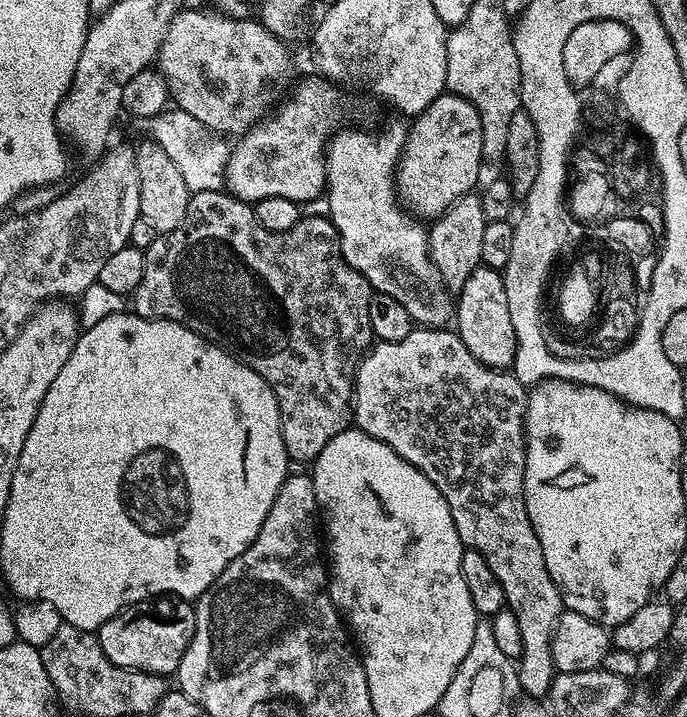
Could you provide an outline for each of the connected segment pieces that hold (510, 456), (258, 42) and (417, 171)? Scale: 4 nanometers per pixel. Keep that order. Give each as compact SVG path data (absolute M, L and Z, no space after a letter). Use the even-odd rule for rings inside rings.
M423 326L413 327L410 334L406 334L406 338L402 338L402 342L376 342L369 347L368 351L360 357L356 365L356 375L352 377L352 420L355 427L361 432L370 434L370 438L378 438L378 442L386 442L386 446L390 446L390 450L397 452L402 458L406 458L406 462L410 462L410 466L414 466L422 474L426 474L426 478L430 478L430 482L434 482L434 486L438 486L438 494L442 494L442 498L446 498L446 506L450 506L450 518L454 518L454 526L458 526L458 538L464 543L465 549L482 554L482 558L486 558L486 566L490 566L490 570L494 570L494 578L498 578L498 582L502 585L502 594L507 609L514 614L518 621L518 630L522 635L522 654L517 661L517 685L525 692L524 694L531 699L543 699L549 689L552 688L553 678L555 676L555 668L553 666L552 638L553 632L557 628L558 618L564 611L564 603L560 597L558 586L554 582L554 578L550 578L550 570L546 570L546 558L542 558L542 546L538 546L538 534L534 534L534 526L530 526L530 514L526 514L526 502L524 501L524 479L526 478L526 434L524 433L524 415L526 414L526 406L528 405L529 389L519 378L511 371L503 368L491 368L482 362L478 362L478 358L474 358L474 354L470 354L470 350L466 350L466 342L462 342L462 338L454 330L448 328L426 328Z
M184 8L170 22L155 63L166 82L171 103L177 109L198 119L209 133L239 138L264 119L272 100L272 87L287 78L292 68L288 48L289 45L271 33L259 19L239 20L222 16L215 10Z
M443 94L418 113L411 124L407 129L404 149L396 167L396 194L399 203L413 217L435 218L441 216L457 198L477 187L475 184L480 176L480 164L485 163L482 154L482 118L478 118L478 110L474 110L474 106L466 98Z

